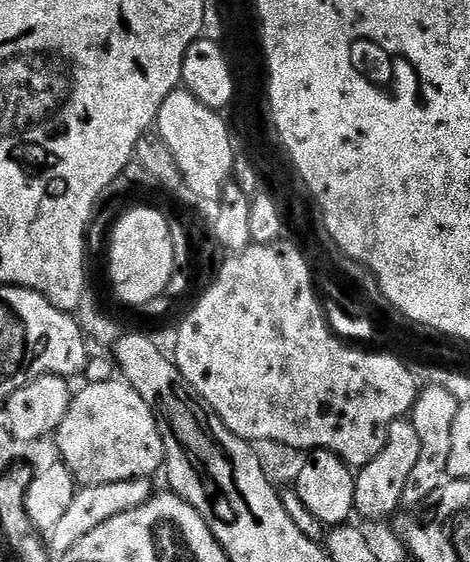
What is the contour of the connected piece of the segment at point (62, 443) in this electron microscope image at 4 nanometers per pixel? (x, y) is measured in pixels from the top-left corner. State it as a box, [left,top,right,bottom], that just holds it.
[56,378,166,486]

